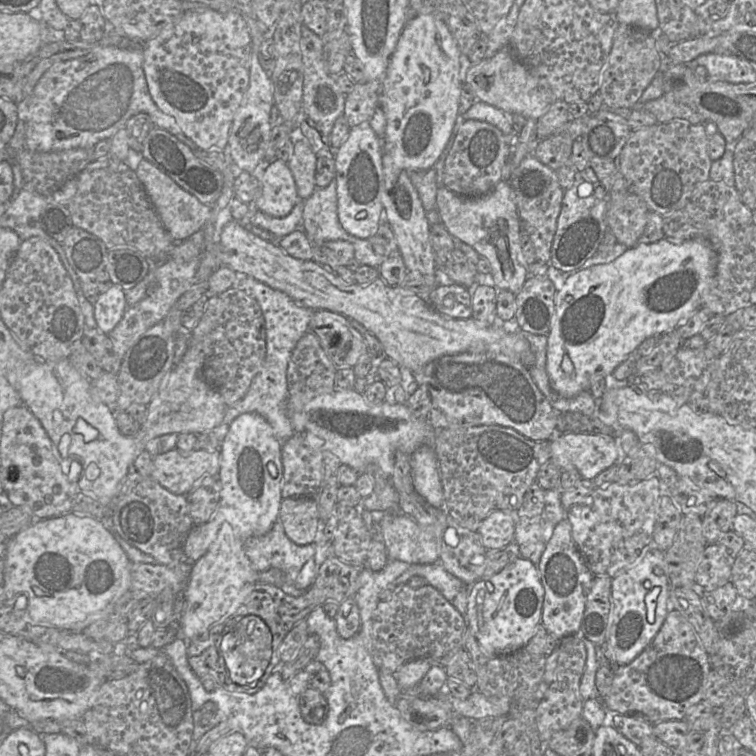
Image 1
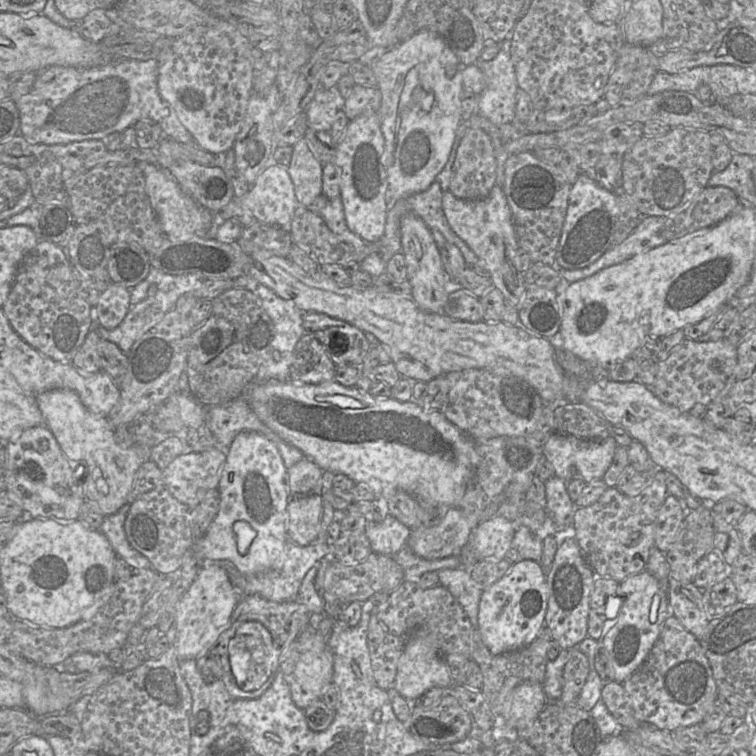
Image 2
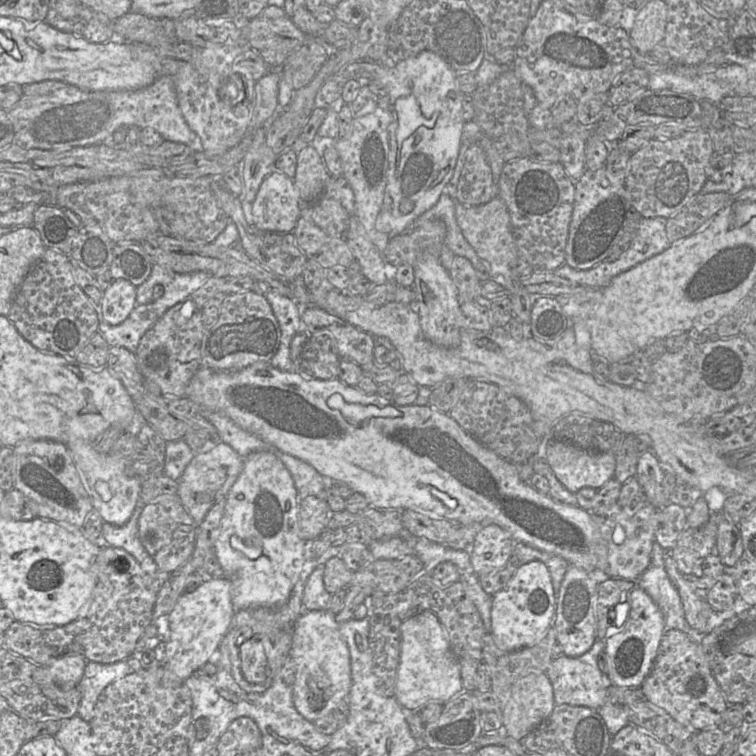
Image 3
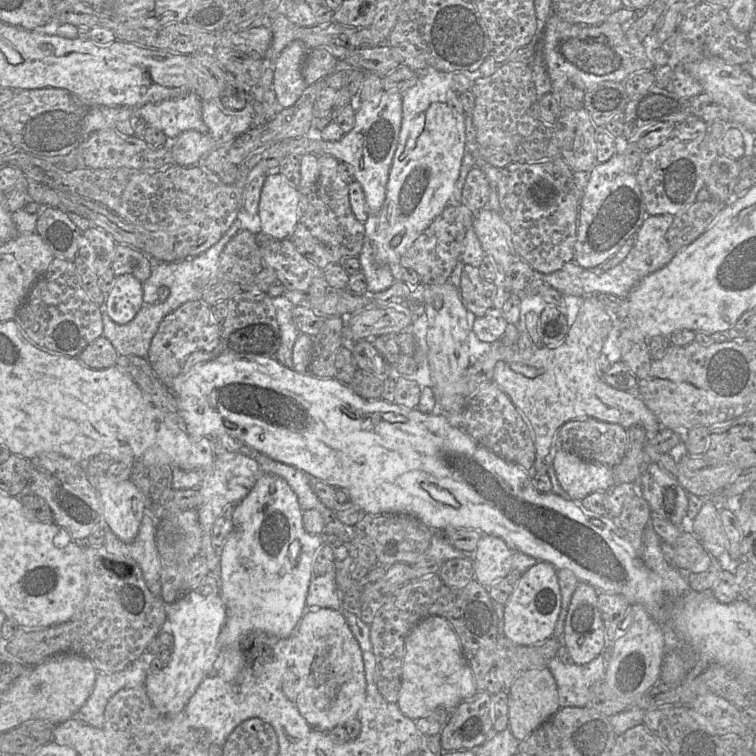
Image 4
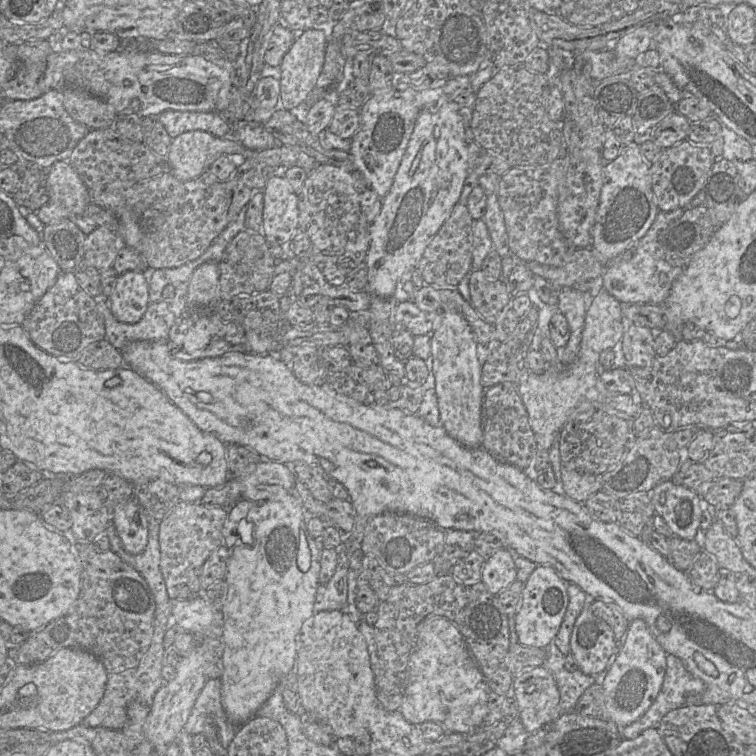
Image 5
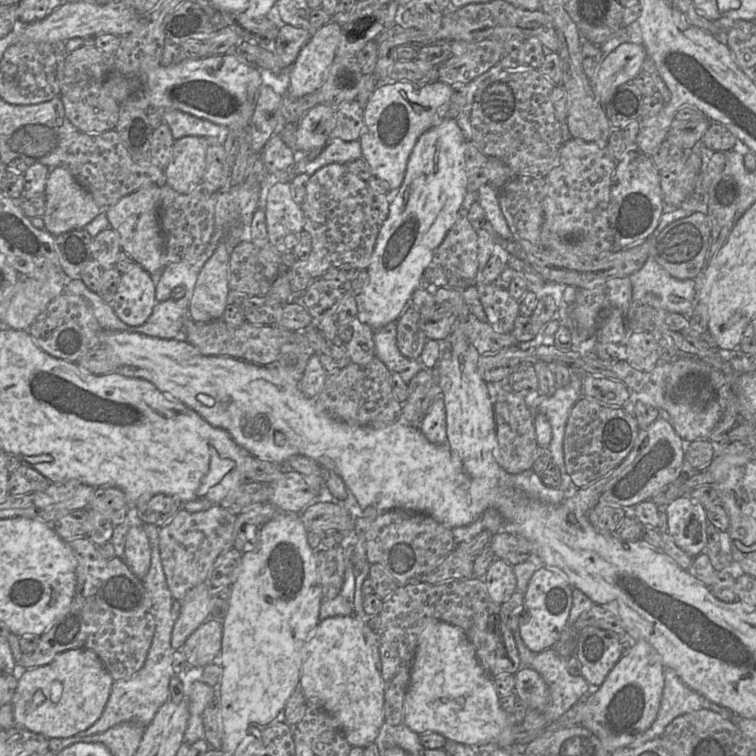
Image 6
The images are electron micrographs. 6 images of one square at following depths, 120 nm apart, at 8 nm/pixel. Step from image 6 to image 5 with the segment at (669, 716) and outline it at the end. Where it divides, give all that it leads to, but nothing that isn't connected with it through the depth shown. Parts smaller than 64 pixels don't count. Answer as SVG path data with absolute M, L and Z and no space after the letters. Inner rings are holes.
M667 654L666 673L656 699L640 718L620 729L622 739L633 739L648 728L657 728L669 711L686 705L688 696L699 695L706 687L687 671L680 658Z

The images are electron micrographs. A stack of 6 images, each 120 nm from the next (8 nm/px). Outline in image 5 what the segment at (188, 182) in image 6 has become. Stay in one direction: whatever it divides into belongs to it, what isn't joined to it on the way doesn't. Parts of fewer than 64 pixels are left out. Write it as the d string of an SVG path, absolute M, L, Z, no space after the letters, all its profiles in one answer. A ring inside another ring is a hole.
M194 130L172 139L167 155L168 170L179 180L199 177L221 155L242 155L246 148L233 136L216 137Z

